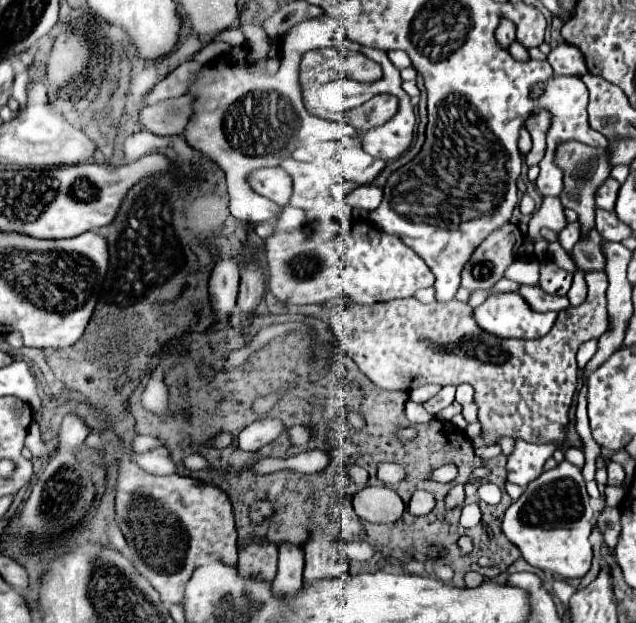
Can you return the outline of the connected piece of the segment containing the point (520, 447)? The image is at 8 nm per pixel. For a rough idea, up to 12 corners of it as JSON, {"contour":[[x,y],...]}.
{"contour":[[516,439],[508,481],[526,487],[542,473],[554,447]]}

